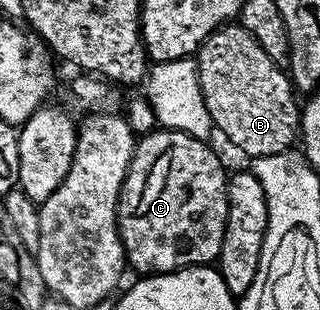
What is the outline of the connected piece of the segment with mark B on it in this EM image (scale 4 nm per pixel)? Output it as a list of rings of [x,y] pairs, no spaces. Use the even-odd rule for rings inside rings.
[[[240,25],[218,27],[201,44],[195,55],[199,89],[207,105],[214,128],[222,131],[243,154],[248,157],[274,155],[290,150],[298,142],[301,126],[299,99],[295,94],[293,80],[283,70],[282,64],[271,61],[267,52],[259,46],[259,41],[247,33]]]

